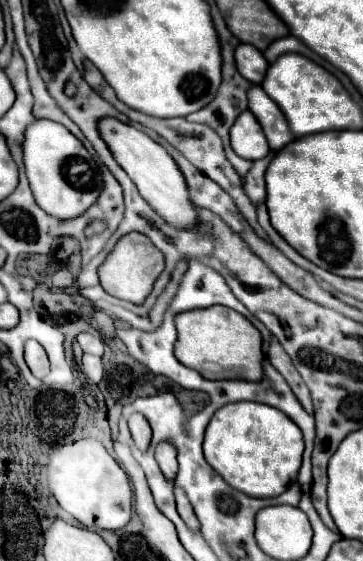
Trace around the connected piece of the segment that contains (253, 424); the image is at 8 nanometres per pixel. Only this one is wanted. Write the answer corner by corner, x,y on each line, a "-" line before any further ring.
233,402
219,408
211,418
203,452
213,470
235,490
255,498
273,498
297,482
303,460
303,434
281,410
259,402

